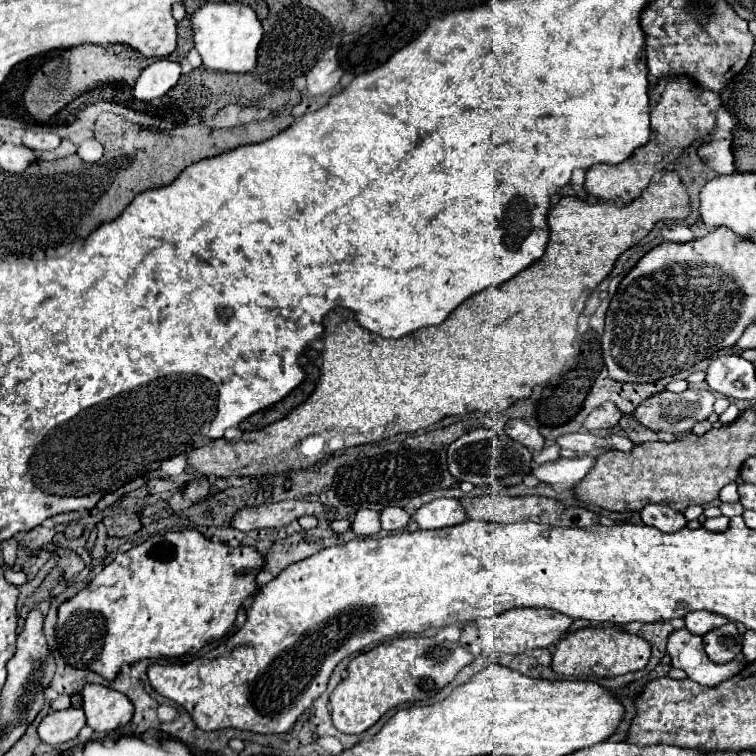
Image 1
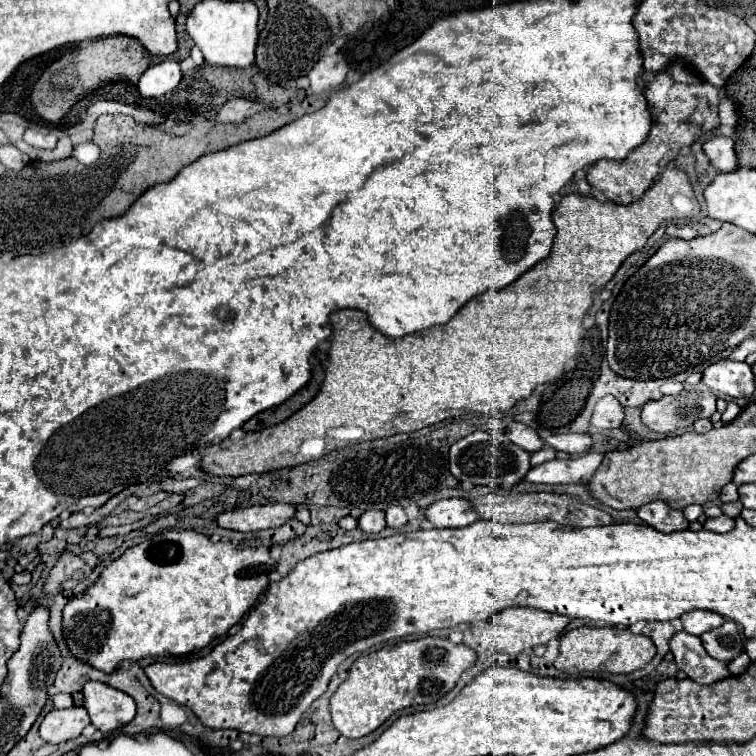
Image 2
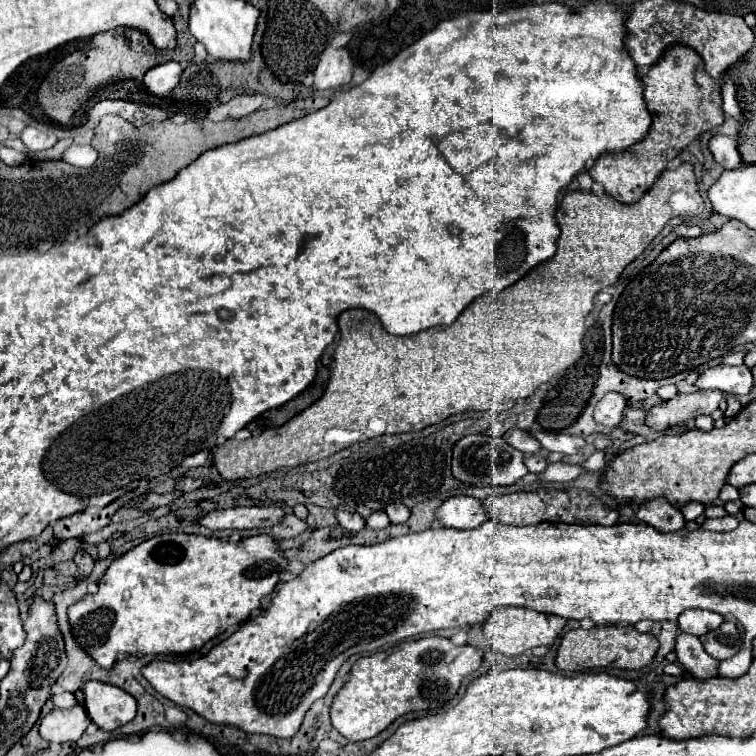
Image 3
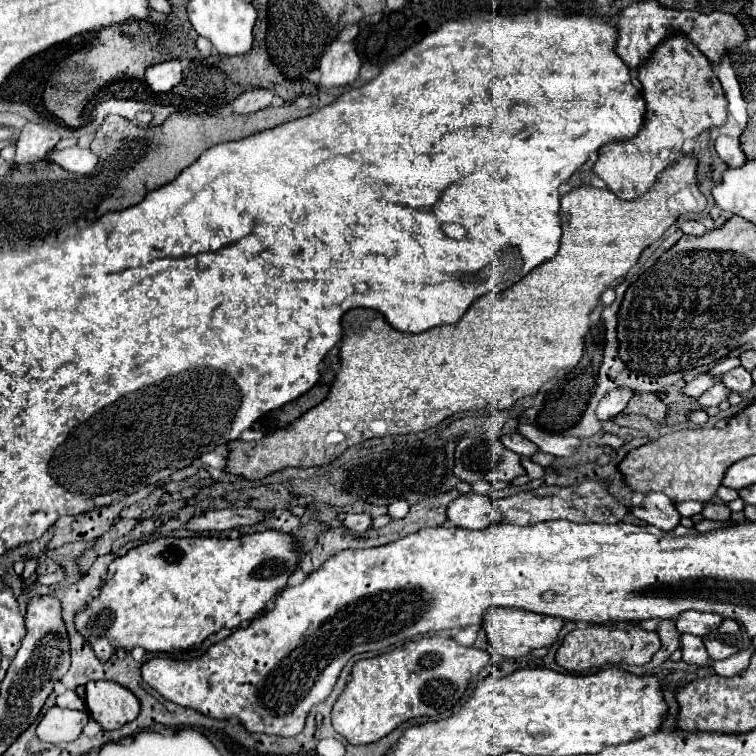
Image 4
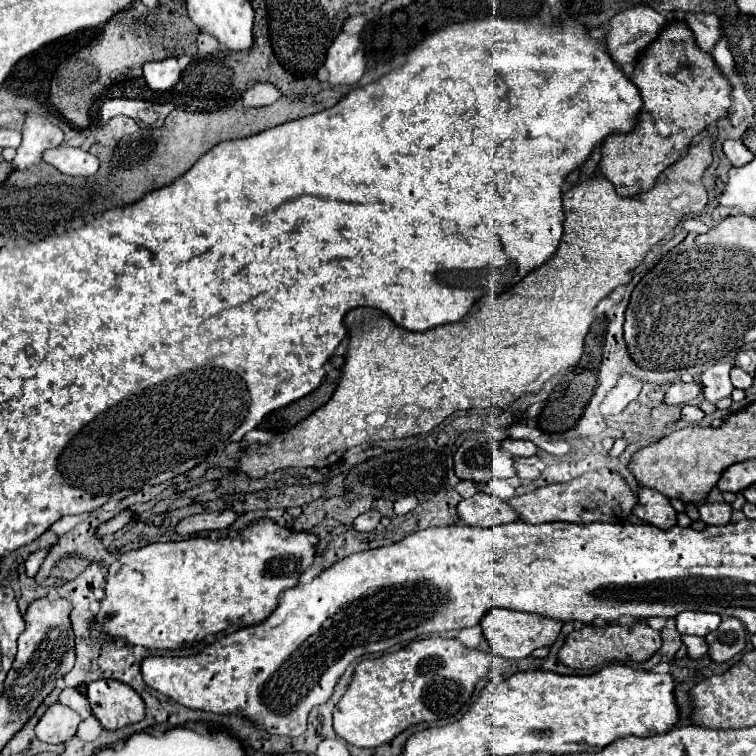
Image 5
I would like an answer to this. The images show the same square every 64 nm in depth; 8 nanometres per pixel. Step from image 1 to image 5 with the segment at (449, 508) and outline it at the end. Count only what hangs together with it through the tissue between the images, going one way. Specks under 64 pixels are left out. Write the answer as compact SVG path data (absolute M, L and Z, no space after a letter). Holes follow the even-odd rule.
M476 492L458 504L458 516L468 526L492 528L508 522L518 522L520 514L506 502L488 492Z

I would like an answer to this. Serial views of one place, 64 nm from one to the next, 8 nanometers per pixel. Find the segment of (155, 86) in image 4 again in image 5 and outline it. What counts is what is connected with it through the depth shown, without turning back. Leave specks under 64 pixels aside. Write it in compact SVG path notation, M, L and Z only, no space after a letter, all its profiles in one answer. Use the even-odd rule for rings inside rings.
M176 58L152 60L144 64L144 78L152 90L170 90L180 80L180 66Z

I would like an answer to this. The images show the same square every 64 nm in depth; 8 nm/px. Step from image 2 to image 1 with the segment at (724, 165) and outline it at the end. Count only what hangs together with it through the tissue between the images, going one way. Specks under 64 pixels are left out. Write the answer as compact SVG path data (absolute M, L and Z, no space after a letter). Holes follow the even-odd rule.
M710 140L698 148L700 158L718 174L732 174L736 172L734 156L732 156L732 142L730 140Z

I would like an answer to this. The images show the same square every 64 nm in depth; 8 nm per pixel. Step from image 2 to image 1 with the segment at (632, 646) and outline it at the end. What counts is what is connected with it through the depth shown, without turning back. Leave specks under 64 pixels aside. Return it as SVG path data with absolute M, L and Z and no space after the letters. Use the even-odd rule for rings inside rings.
M580 628L568 632L554 648L552 668L562 676L622 676L642 670L652 656L652 646L622 628Z

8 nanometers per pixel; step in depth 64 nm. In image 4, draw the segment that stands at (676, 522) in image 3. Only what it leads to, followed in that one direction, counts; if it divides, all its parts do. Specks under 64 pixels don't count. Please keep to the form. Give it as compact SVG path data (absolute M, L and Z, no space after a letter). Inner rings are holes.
M656 492L646 494L642 504L638 508L632 508L632 514L638 520L652 524L660 530L672 530L680 522L680 514L674 508L674 502L668 500L668 496Z

